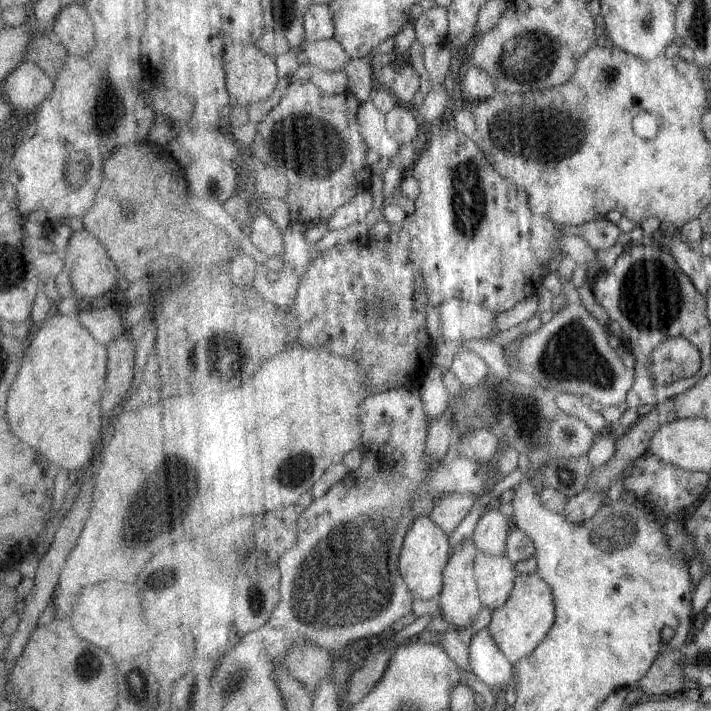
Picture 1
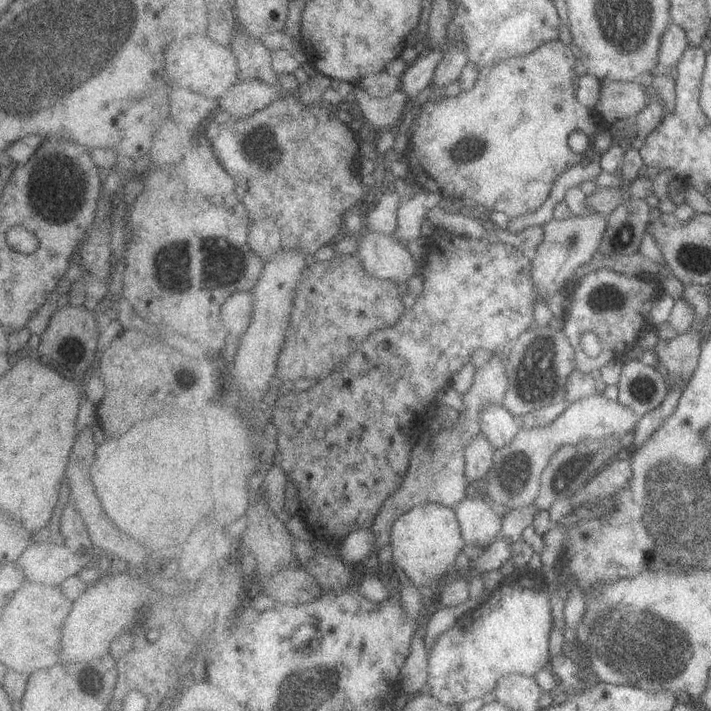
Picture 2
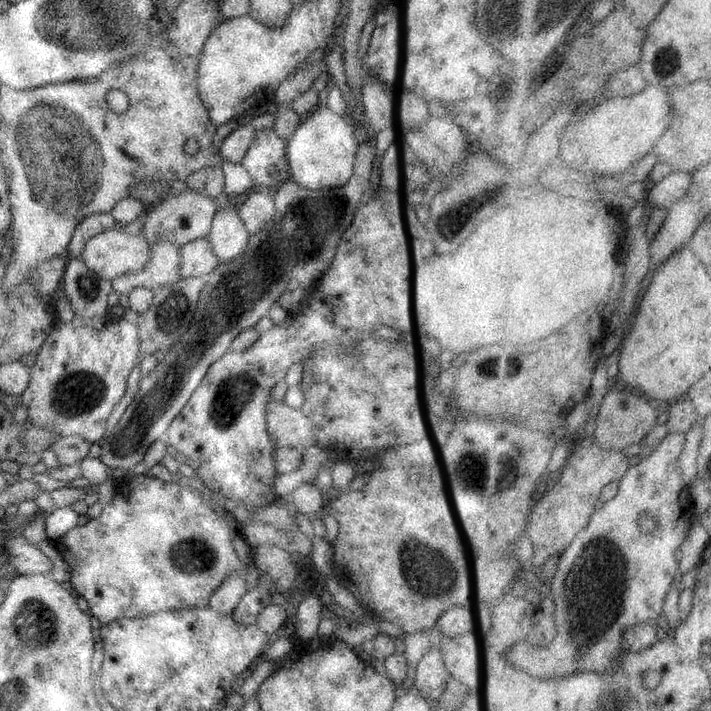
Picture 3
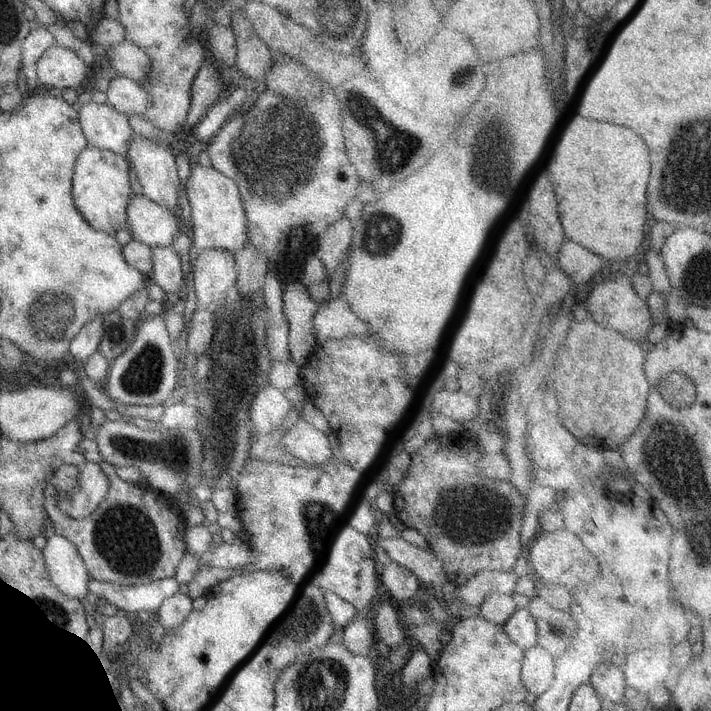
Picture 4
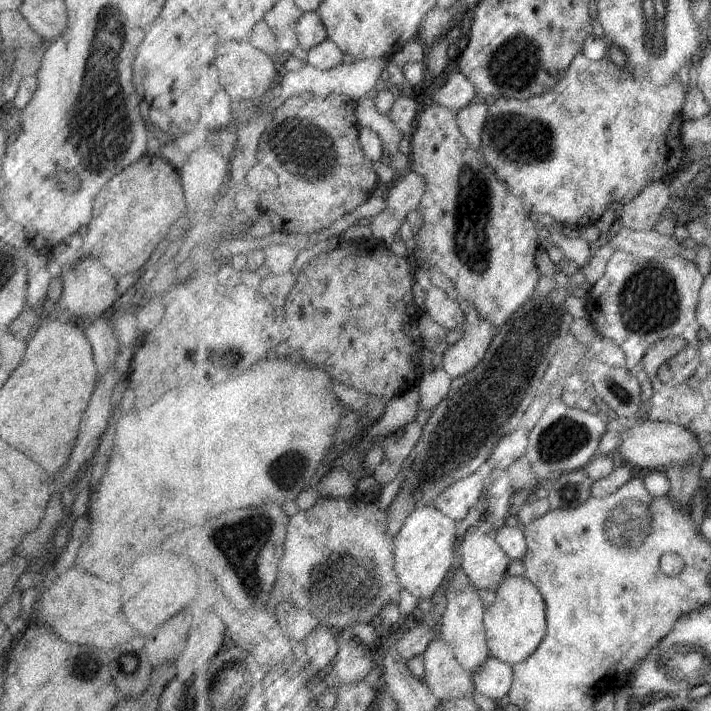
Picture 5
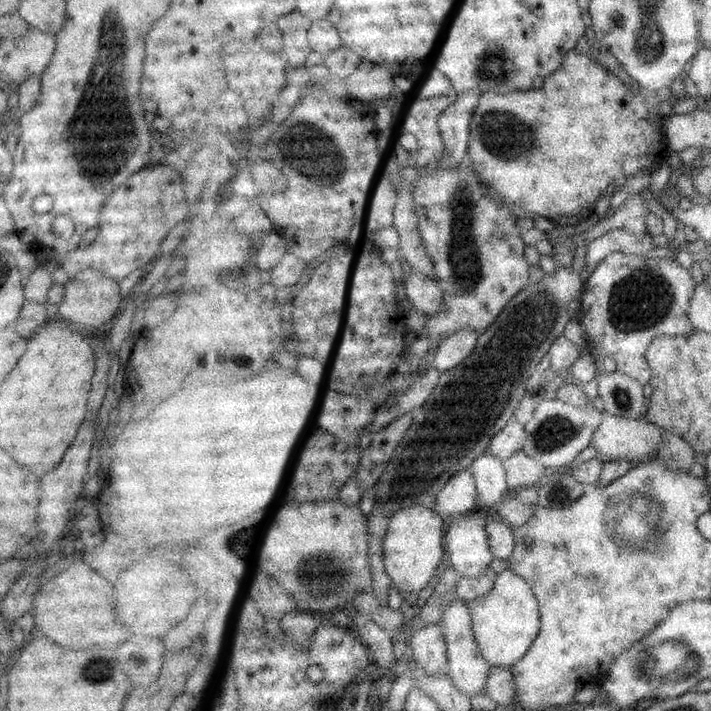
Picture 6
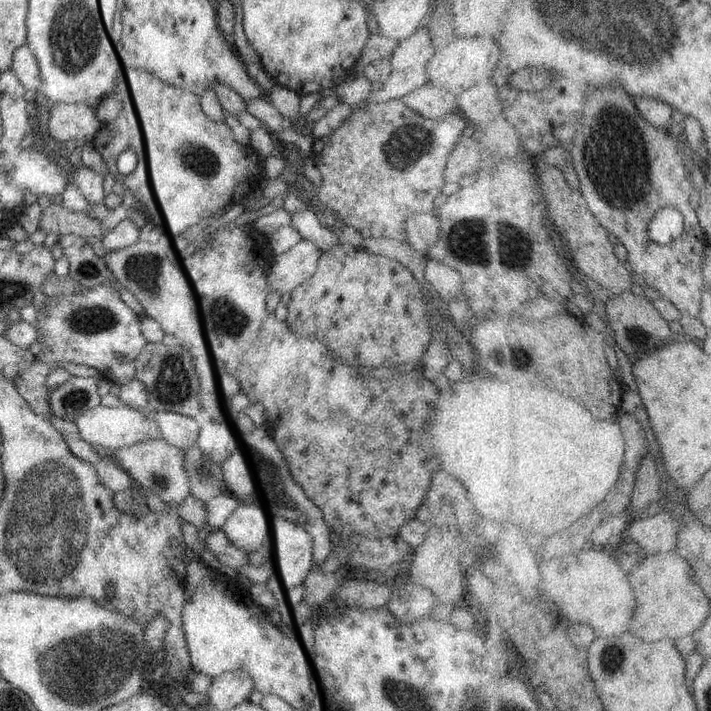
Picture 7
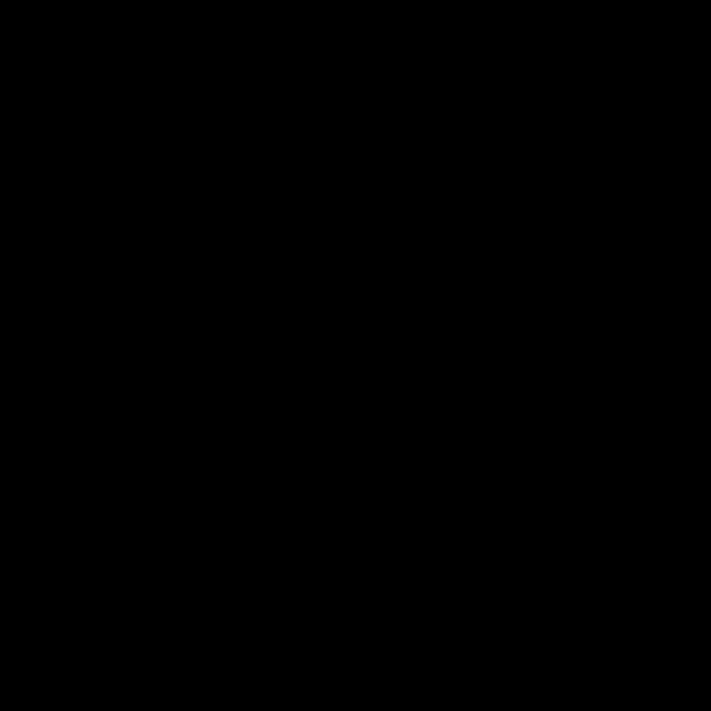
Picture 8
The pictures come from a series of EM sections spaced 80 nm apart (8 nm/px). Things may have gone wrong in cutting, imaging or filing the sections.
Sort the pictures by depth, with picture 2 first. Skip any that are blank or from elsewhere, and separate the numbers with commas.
2, 7, 3, 6, 5, 4, 1

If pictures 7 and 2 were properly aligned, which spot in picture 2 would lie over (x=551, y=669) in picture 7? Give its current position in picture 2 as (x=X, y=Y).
(x=161, y=678)

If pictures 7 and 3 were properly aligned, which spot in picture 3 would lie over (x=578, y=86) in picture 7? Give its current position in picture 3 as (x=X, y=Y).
(x=563, y=647)

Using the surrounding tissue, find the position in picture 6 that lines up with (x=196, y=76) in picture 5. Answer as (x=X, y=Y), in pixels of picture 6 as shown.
(x=206, y=80)

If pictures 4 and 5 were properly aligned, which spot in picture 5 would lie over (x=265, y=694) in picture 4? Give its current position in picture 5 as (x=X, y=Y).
(x=574, y=77)

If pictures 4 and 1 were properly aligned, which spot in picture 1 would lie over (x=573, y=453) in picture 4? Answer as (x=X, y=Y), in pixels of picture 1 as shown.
(x=191, y=162)

